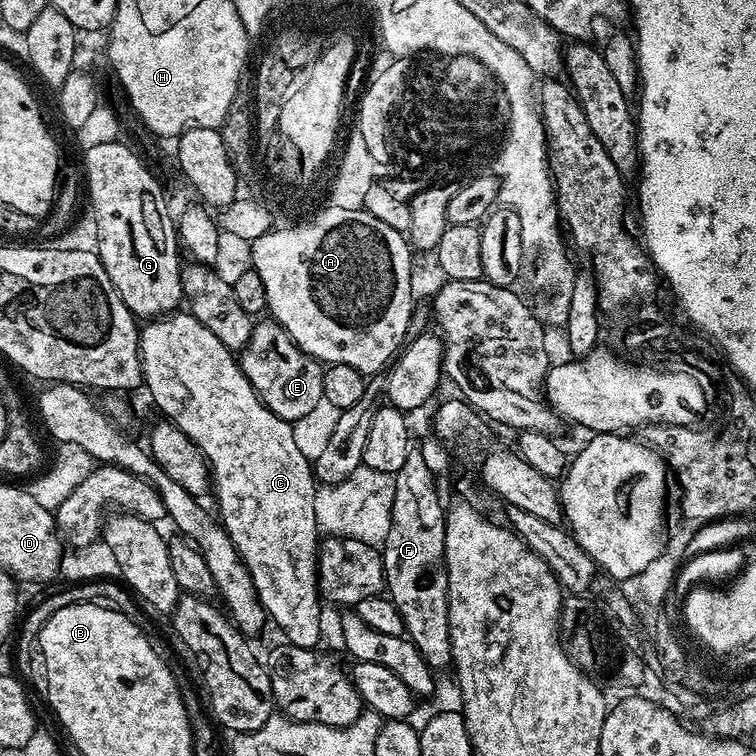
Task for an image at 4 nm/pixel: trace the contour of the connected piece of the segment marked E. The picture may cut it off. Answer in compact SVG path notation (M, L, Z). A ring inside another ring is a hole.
M271 318L257 321L251 332L250 349L239 357L240 368L253 384L260 400L272 413L288 423L306 416L324 398L324 368L306 355L279 323Z

